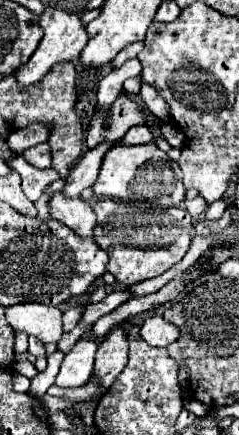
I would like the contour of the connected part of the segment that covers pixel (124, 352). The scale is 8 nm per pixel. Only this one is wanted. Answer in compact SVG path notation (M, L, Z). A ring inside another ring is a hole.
M114 328L100 342L98 352L96 352L96 364L94 364L94 374L100 376L104 390L124 370L126 362L128 362L128 330Z

